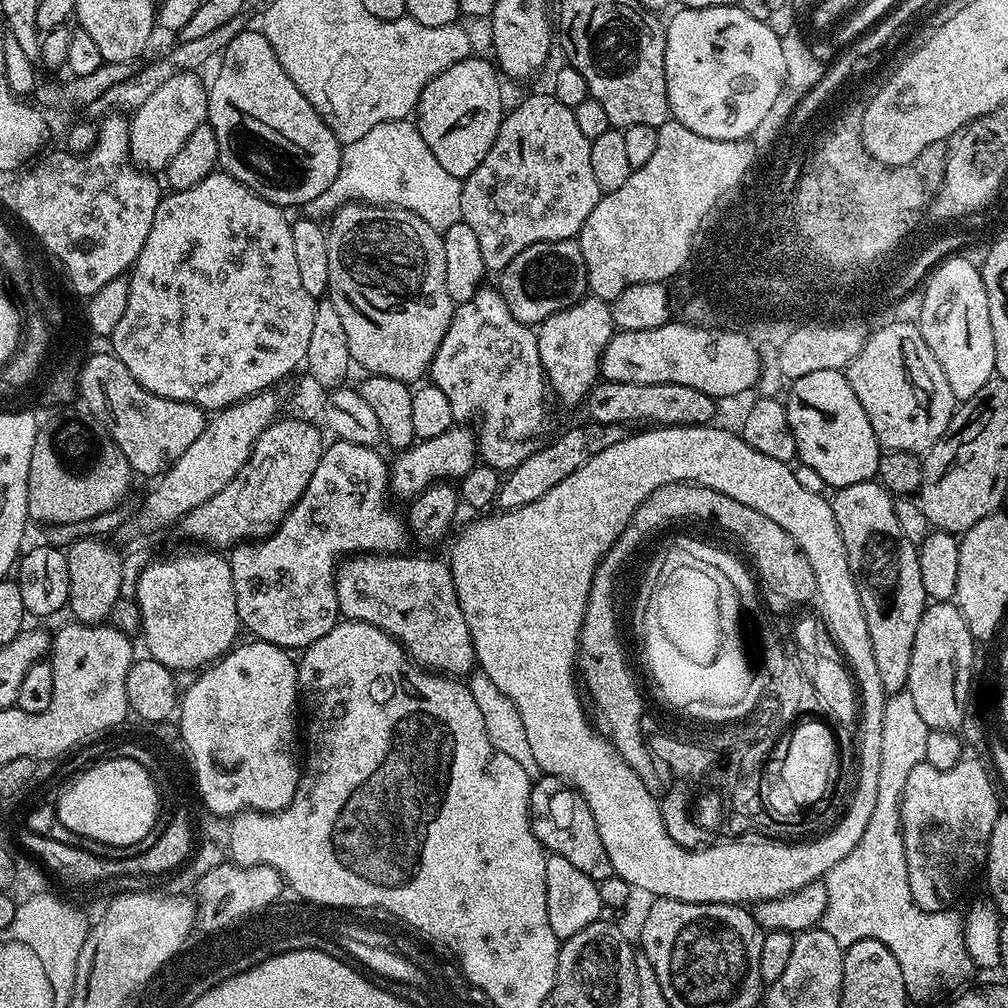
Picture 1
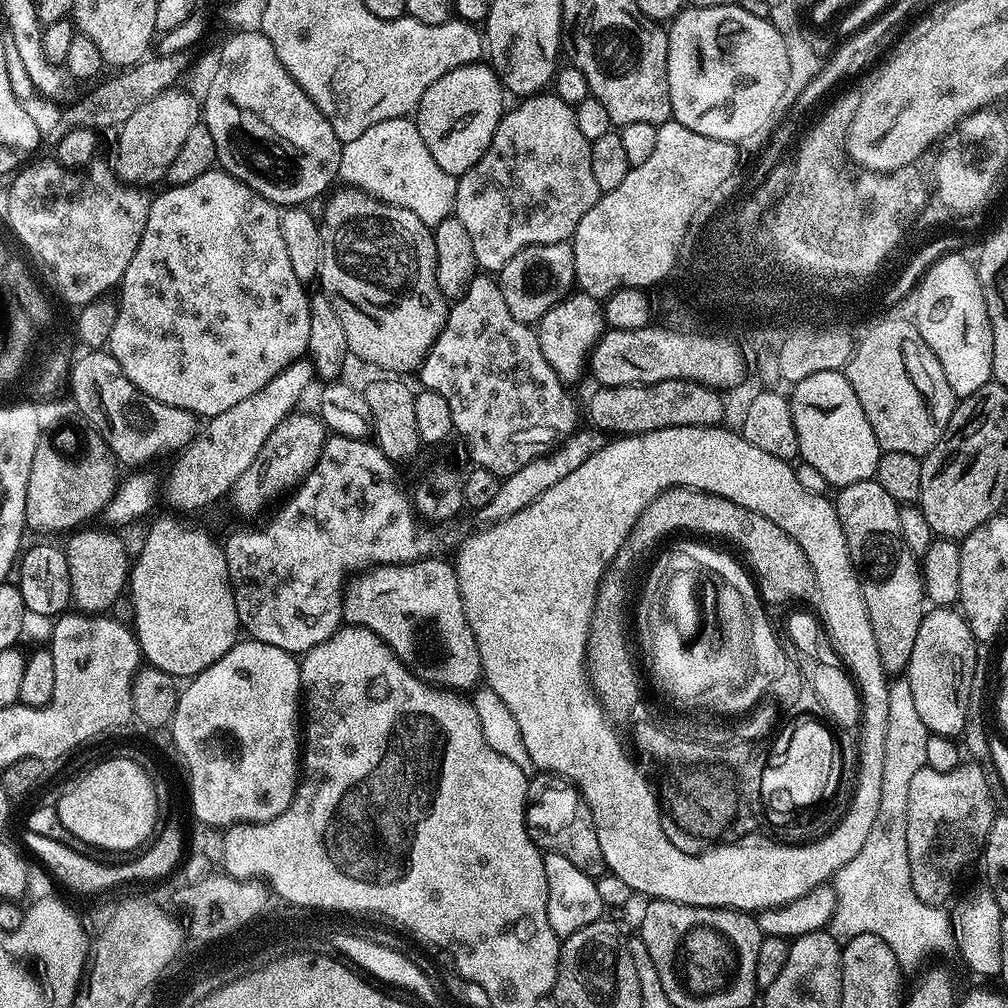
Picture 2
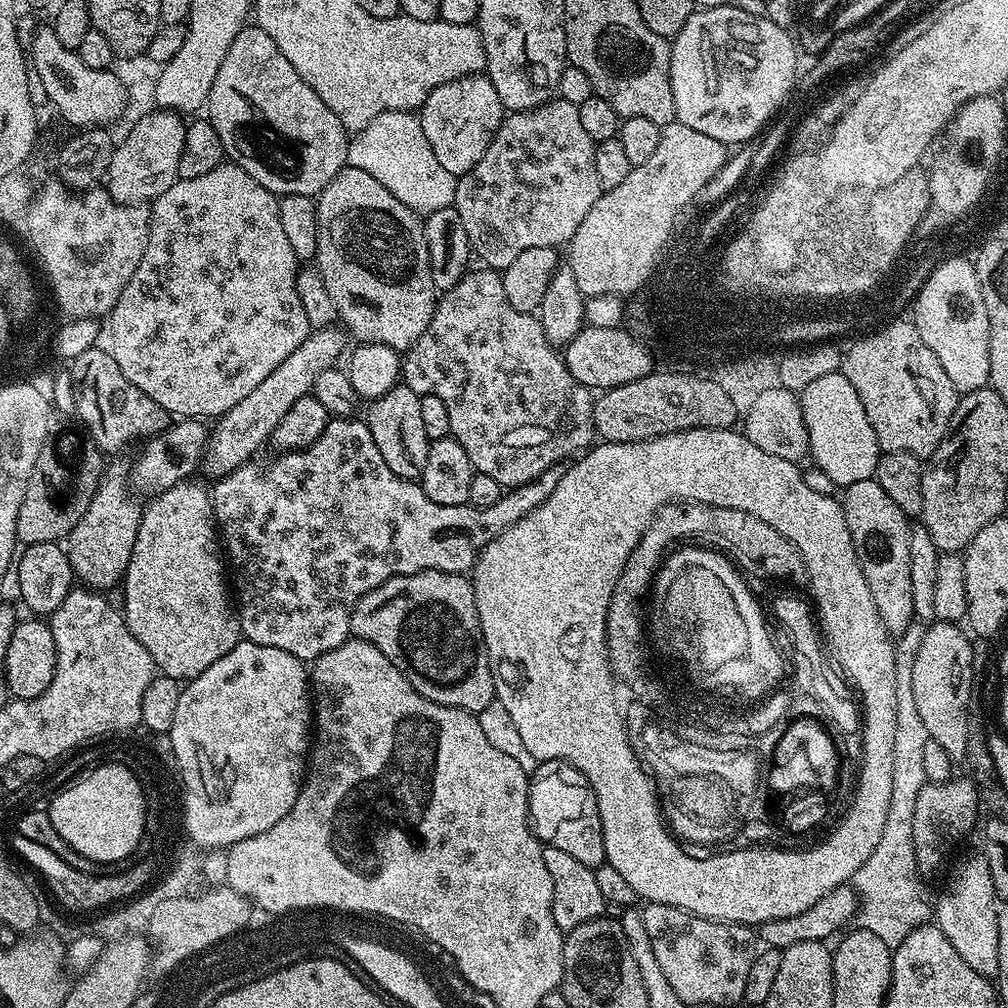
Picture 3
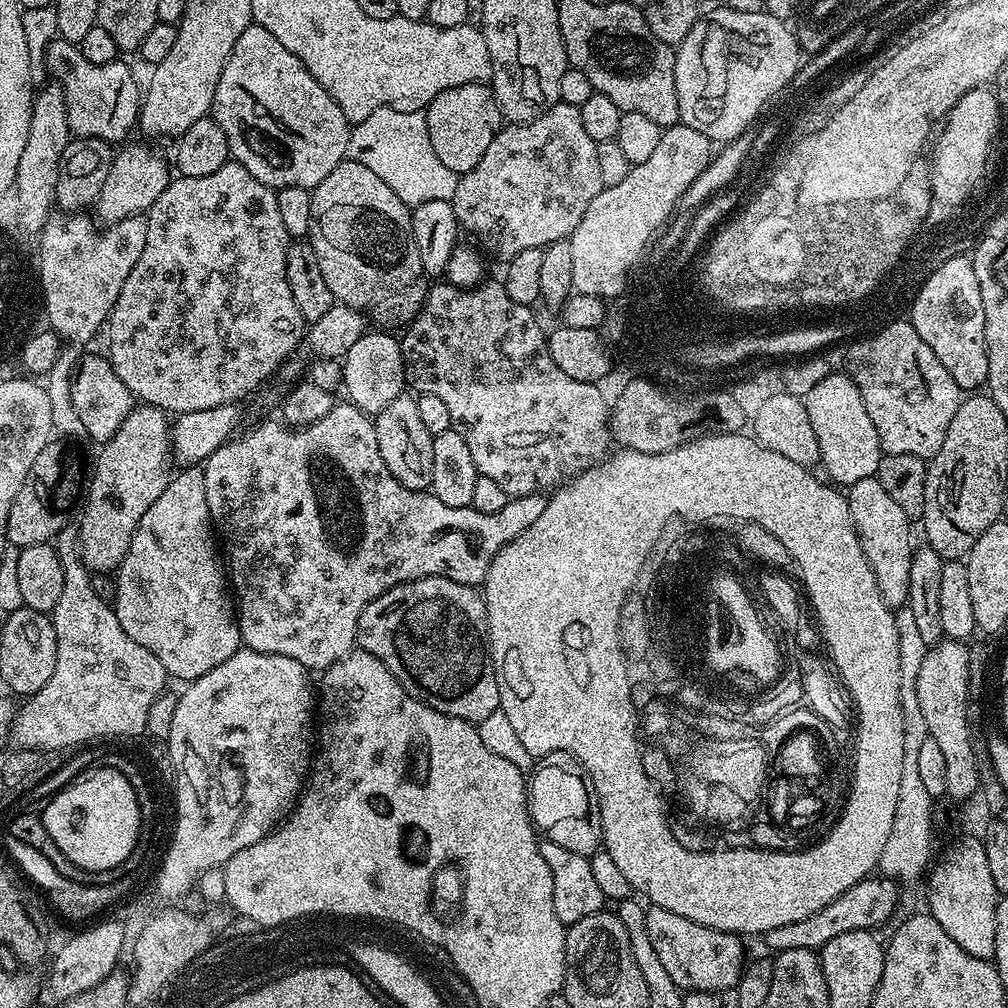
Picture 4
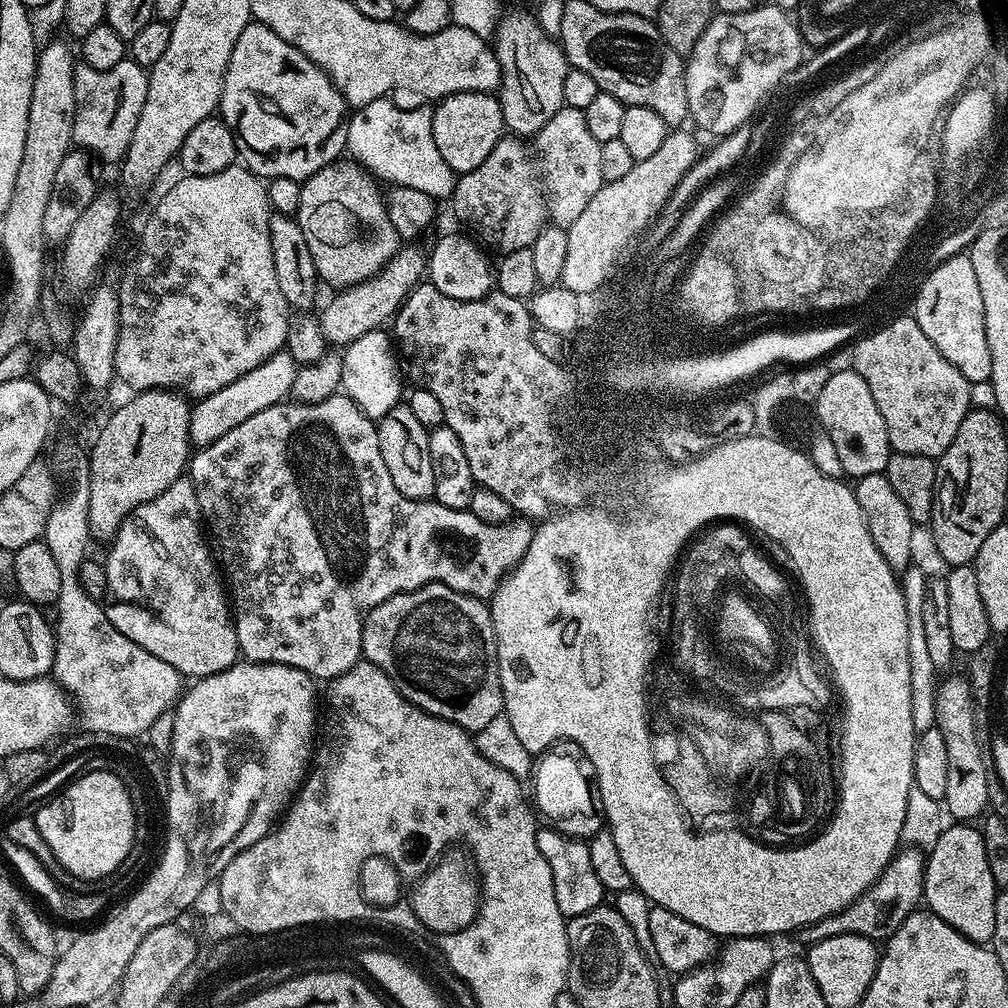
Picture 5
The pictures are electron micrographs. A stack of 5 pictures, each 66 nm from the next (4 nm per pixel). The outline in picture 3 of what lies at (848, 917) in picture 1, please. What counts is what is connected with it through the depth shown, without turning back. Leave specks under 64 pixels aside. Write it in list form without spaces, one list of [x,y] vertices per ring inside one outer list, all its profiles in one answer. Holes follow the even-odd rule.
[[[919,623],[908,625],[905,632],[899,633],[895,641],[894,654],[894,690],[898,694],[896,726],[894,729],[894,786],[890,790],[890,810],[886,810],[886,826],[882,826],[882,838],[874,846],[874,854],[862,862],[862,866],[853,874],[850,881],[856,890],[858,907],[854,917],[857,928],[870,930],[878,934],[882,942],[890,946],[902,943],[915,928],[919,928],[930,916],[930,904],[924,901],[920,893],[921,877],[916,870],[914,858],[914,805],[918,802],[921,788],[928,783],[926,778],[926,726],[922,726],[922,717],[918,715],[918,706],[914,703],[914,658],[918,646],[924,637],[924,628]]]

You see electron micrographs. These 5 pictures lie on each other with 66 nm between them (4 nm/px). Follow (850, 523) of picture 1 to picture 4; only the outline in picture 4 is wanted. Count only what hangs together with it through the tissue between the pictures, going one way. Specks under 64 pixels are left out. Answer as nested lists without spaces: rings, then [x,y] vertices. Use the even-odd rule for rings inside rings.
[[[873,478],[854,482],[847,489],[846,495],[856,533],[862,542],[862,550],[874,570],[878,590],[889,608],[899,610],[908,603],[910,562],[914,551],[913,525],[908,516],[902,514],[902,510],[894,503],[894,498],[890,498],[890,494],[886,494],[886,489],[882,487],[880,480]]]

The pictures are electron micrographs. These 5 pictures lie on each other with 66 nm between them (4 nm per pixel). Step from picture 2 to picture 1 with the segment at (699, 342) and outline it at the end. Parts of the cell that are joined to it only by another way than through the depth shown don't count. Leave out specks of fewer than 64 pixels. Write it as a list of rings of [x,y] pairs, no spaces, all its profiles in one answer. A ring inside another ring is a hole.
[[[669,322],[650,330],[617,331],[600,355],[600,376],[614,382],[635,384],[677,384],[694,386],[702,394],[739,394],[755,389],[752,377],[762,356],[756,353],[753,341],[740,331],[701,327],[696,323]]]

